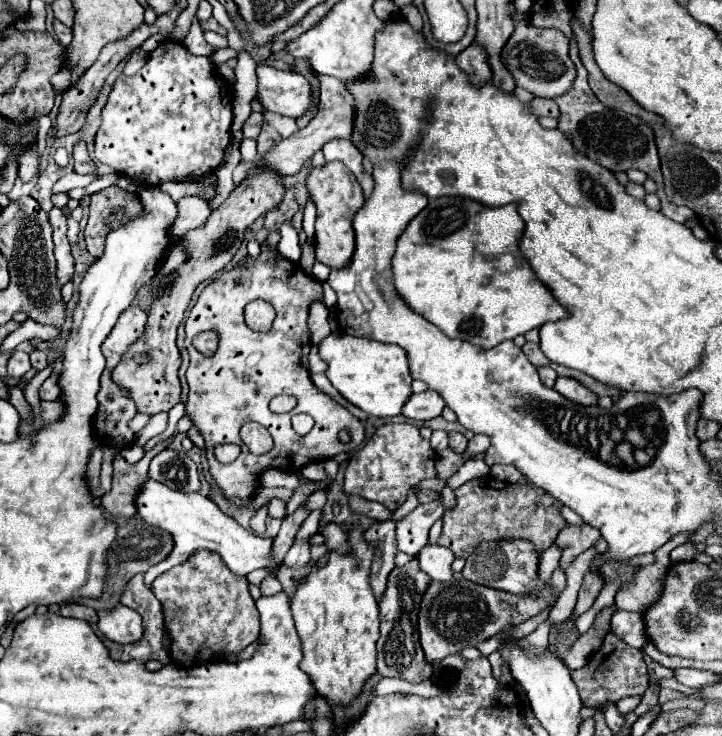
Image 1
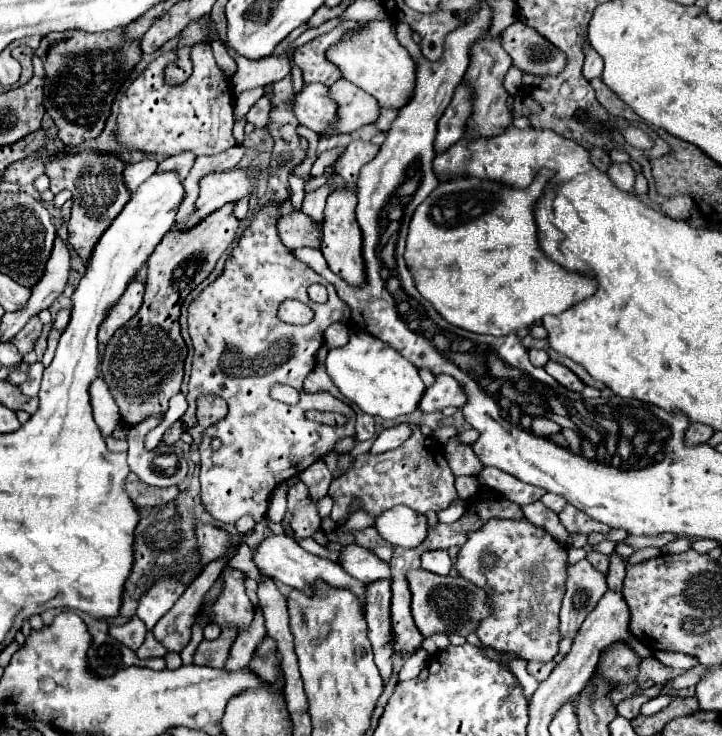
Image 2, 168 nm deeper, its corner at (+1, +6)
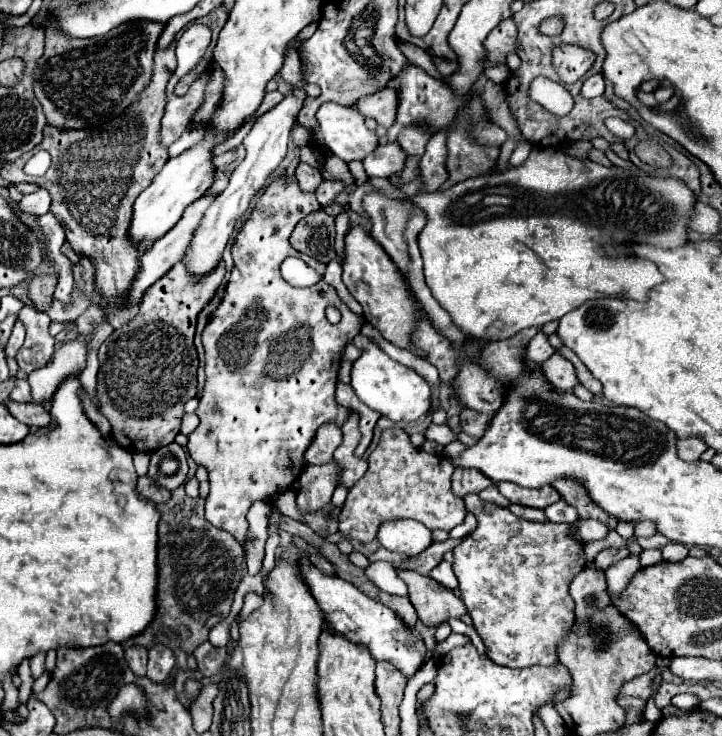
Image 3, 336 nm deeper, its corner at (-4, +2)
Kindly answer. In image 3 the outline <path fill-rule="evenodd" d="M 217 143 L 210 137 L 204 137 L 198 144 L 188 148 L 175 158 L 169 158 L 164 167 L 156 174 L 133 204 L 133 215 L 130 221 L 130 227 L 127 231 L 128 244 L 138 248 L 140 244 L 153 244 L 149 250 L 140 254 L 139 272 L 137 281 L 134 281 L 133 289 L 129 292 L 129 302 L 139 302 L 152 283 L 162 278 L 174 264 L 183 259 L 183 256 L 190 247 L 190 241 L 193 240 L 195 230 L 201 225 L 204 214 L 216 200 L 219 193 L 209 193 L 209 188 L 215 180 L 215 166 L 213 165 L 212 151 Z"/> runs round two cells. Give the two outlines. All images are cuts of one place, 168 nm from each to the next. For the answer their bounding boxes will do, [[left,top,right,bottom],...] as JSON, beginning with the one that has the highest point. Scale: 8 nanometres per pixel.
[[127,137,217,248],[129,192,219,302]]

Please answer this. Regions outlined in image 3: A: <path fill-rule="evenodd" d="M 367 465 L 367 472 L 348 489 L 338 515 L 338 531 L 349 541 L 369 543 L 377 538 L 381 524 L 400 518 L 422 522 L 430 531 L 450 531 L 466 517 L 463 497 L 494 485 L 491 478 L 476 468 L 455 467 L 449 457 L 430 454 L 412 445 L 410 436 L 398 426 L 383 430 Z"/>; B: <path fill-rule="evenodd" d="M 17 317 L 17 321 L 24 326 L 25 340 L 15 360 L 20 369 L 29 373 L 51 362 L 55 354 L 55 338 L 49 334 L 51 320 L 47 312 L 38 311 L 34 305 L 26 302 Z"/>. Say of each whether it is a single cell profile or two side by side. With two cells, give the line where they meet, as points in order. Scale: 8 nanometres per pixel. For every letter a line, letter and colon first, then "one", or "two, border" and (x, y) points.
A: two, border (456, 467), (450, 476), (450, 486), (452, 492), (462, 498)
B: one

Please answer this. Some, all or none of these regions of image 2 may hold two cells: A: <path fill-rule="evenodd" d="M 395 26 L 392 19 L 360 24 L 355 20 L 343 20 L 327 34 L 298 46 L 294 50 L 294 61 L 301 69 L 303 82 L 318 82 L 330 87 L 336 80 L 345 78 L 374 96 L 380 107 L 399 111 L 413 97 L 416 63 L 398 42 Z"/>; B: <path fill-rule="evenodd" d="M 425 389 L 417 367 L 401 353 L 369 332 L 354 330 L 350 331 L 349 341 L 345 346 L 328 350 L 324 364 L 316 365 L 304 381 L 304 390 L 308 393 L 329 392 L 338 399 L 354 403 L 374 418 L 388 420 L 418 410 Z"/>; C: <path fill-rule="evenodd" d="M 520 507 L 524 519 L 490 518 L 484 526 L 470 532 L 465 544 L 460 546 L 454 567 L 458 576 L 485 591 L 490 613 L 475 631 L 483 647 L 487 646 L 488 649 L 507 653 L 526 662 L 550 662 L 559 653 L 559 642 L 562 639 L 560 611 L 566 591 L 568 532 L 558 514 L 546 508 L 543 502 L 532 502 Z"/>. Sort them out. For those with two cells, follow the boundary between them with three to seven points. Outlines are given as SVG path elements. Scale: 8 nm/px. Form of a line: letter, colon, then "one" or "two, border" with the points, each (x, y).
A: two, border (359, 25), (325, 51), (325, 56), (342, 77)
B: two, border (324, 364), (328, 376), (344, 399)
C: two, border (524, 519), (527, 518), (532, 523), (546, 529), (565, 547)

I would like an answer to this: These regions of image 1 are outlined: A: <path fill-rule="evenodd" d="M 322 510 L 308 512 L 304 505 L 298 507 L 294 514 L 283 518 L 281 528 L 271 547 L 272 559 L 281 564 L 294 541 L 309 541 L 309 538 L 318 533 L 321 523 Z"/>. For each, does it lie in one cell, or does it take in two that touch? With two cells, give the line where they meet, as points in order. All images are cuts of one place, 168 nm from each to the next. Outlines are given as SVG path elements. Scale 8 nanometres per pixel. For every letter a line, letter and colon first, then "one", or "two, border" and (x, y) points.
A: two, border (309, 512), (299, 525), (294, 537), (295, 540)

